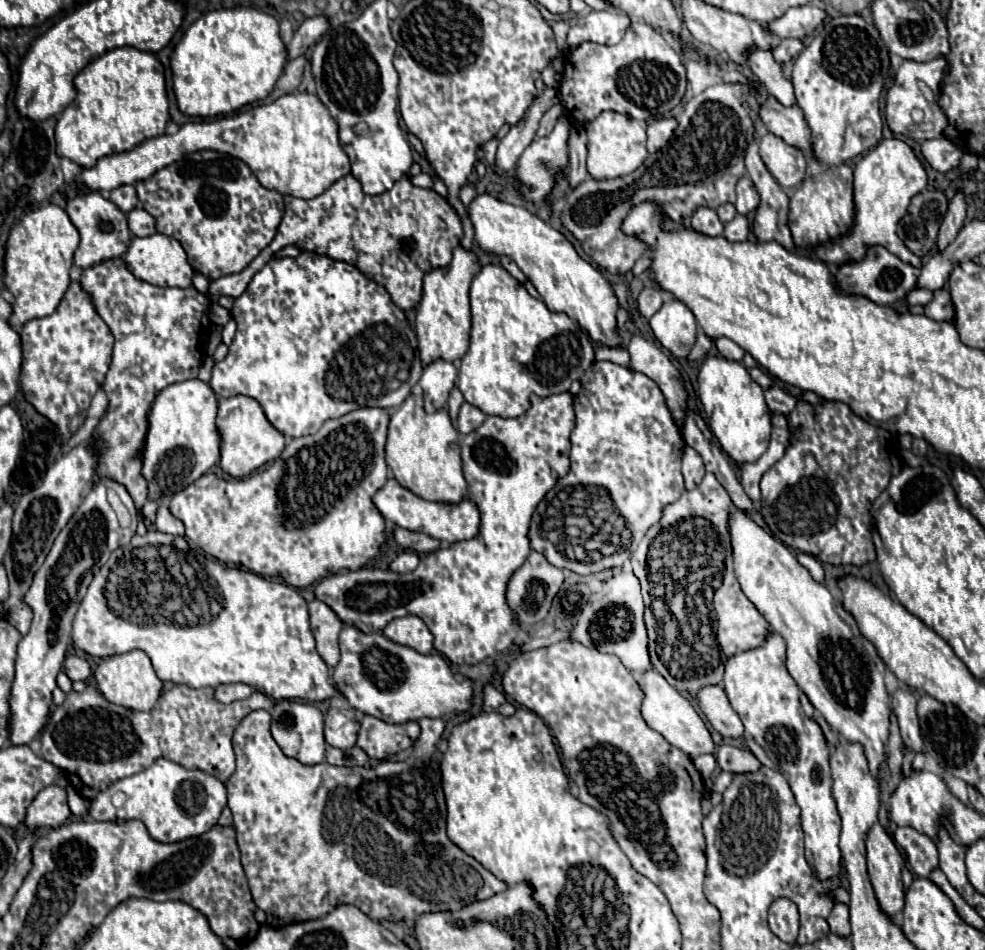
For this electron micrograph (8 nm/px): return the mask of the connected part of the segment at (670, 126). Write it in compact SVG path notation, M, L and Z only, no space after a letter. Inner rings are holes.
M662 118L662 120L656 120L648 126L646 134L648 134L648 152L650 154L654 154L668 145L668 140L670 140L676 124L678 122L674 118Z

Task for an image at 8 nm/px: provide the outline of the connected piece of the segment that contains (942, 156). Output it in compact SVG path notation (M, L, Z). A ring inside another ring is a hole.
M942 136L942 138L934 138L934 140L926 140L922 144L922 154L934 170L946 172L960 164L964 150L960 146L956 146L956 142Z

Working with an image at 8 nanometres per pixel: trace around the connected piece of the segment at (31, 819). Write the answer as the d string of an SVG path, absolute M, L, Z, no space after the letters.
M52 784L38 792L34 802L26 810L26 826L28 828L42 828L42 826L62 826L68 820L70 808L66 804L66 790Z

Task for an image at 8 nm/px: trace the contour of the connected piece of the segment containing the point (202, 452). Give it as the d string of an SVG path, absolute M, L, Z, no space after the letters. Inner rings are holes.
M184 380L164 388L148 414L150 430L142 452L142 474L148 482L150 500L166 500L180 492L220 460L220 432L216 428L218 400L214 390L198 380Z

